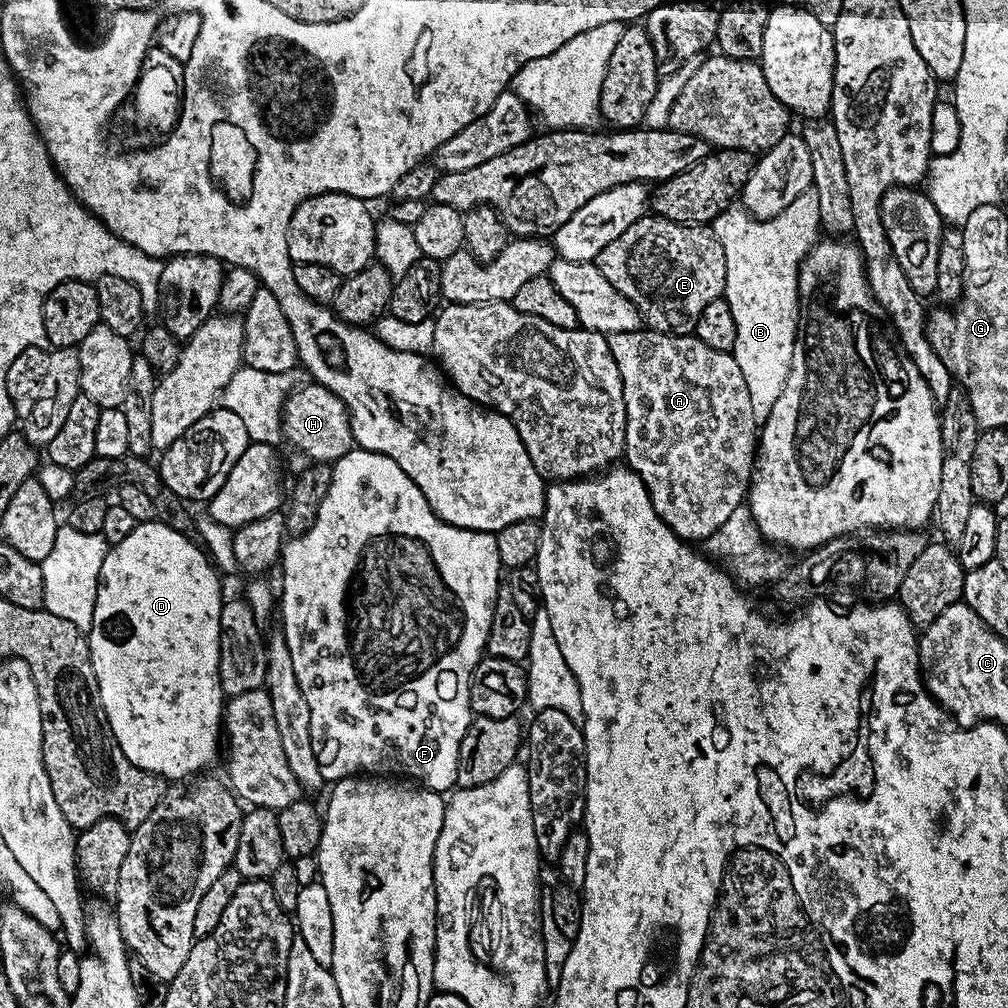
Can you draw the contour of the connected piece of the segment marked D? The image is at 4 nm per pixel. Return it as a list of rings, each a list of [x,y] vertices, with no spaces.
[[[155,519],[137,523],[136,528],[130,530],[130,535],[127,538],[122,538],[122,542],[111,545],[102,562],[100,585],[96,588],[92,629],[86,633],[90,658],[100,691],[100,701],[104,707],[110,730],[114,734],[118,746],[122,746],[122,754],[126,754],[126,758],[130,758],[130,762],[134,762],[134,766],[147,772],[153,772],[156,776],[163,776],[168,782],[179,782],[185,778],[195,777],[208,770],[208,767],[215,762],[216,751],[219,748],[221,751],[222,748],[222,725],[224,724],[224,709],[226,707],[226,697],[220,685],[221,577],[212,560],[206,555],[205,549],[195,539],[193,539],[194,541],[188,539],[192,538]]]

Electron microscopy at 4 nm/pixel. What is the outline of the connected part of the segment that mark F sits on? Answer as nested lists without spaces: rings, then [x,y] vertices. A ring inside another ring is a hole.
[[[356,446],[332,464],[330,490],[326,498],[322,498],[314,526],[310,526],[310,530],[301,536],[292,536],[285,543],[278,568],[284,571],[280,576],[281,596],[278,596],[278,612],[280,608],[280,620],[284,623],[284,641],[290,650],[290,659],[294,661],[298,686],[302,686],[302,698],[306,698],[306,706],[310,706],[310,738],[324,781],[335,782],[348,776],[379,774],[384,778],[407,778],[441,794],[455,789],[458,750],[462,746],[468,723],[474,718],[468,683],[472,680],[472,671],[477,662],[485,655],[492,607],[502,583],[502,565],[495,535],[466,530],[440,520],[436,511],[426,502],[422,490],[418,490],[416,483],[405,474],[402,466],[398,466],[398,462],[394,462],[394,458]]]

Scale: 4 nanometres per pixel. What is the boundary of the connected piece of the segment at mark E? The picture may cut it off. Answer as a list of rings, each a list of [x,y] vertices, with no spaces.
[[[645,214],[626,234],[614,238],[594,261],[606,274],[606,282],[618,290],[640,312],[641,321],[655,332],[670,336],[695,333],[698,314],[710,302],[721,299],[726,286],[726,258],[716,233],[708,226],[670,222],[664,216]]]

